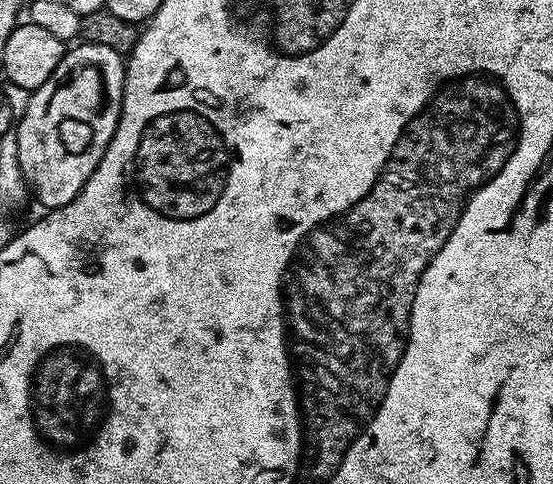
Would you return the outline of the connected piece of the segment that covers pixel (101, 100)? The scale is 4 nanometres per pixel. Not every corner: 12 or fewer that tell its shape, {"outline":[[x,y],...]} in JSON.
{"outline":[[79,43],[17,121],[47,211],[85,187],[123,109],[124,58]]}

